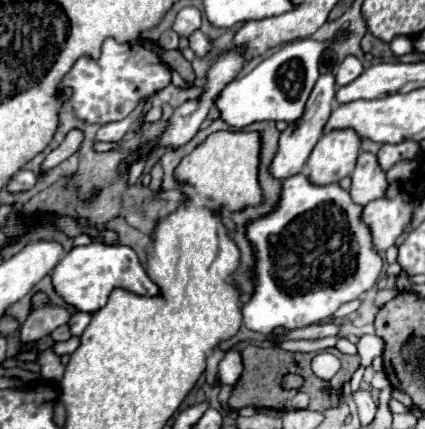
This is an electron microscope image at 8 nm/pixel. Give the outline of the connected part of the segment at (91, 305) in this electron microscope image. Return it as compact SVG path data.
M91 242L87 246L75 246L55 266L51 280L53 280L55 292L69 306L73 306L79 312L89 312L89 314L103 308L103 304L107 304L111 290L115 290L115 288L125 288L139 296L157 296L159 294L159 288L143 270L137 254L129 246L123 246L123 244Z

